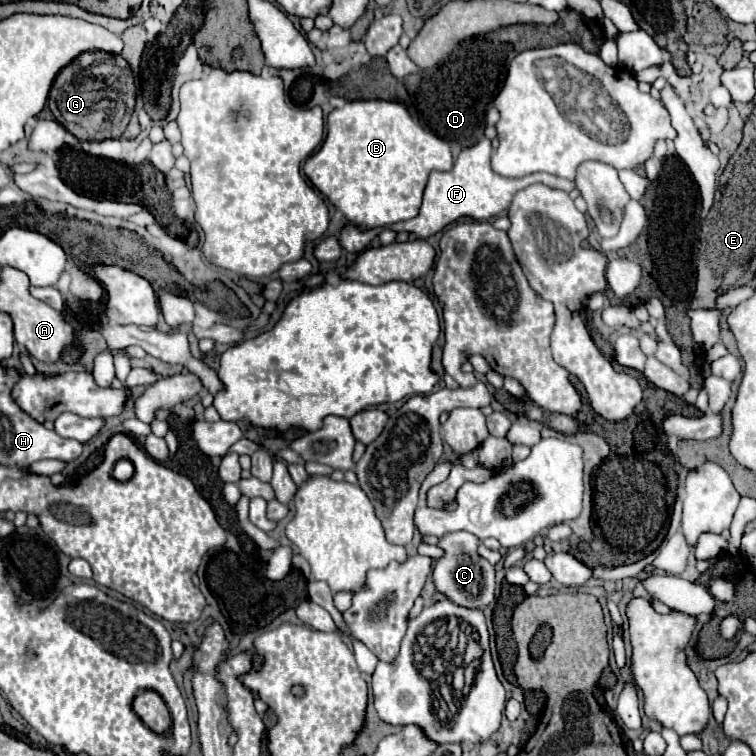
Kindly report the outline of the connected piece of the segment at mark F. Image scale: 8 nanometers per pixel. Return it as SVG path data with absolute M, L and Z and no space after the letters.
M482 138L476 146L462 150L450 172L432 172L430 174L430 180L428 180L426 190L424 190L420 214L408 222L398 222L388 226L388 228L396 233L408 232L408 234L416 234L418 238L428 238L428 236L440 232L442 228L446 228L448 224L452 224L454 220L464 218L464 216L474 218L474 220L490 220L494 216L504 214L508 210L514 194L518 190L530 186L530 184L542 182L550 188L558 188L564 192L572 192L576 188L572 180L558 178L552 174L532 174L526 178L500 176L492 170L490 156L492 156L492 140L488 140L488 138Z

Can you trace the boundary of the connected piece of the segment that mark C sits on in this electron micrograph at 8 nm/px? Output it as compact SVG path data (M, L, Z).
M466 532L458 534L446 534L440 540L440 548L446 550L446 556L436 560L434 564L434 584L436 590L446 594L452 602L466 606L466 608L486 608L490 602L494 602L494 566L480 558L476 548L478 548L478 538Z

